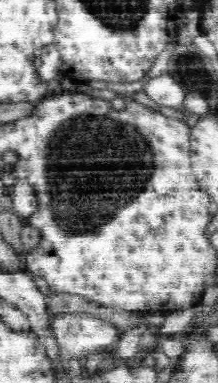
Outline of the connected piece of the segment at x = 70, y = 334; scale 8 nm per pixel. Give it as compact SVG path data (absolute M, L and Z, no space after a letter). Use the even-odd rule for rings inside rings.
M82 313L54 315L51 326L61 344L61 354L68 362L72 357L79 359L95 349L116 344L123 332L107 318Z

